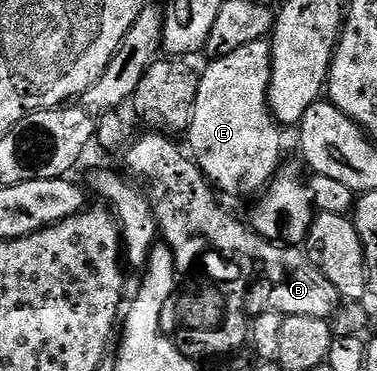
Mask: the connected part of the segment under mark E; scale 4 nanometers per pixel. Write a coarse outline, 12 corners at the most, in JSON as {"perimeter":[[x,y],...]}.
{"perimeter":[[271,44],[200,73],[186,134],[221,194],[255,198],[281,168]]}

